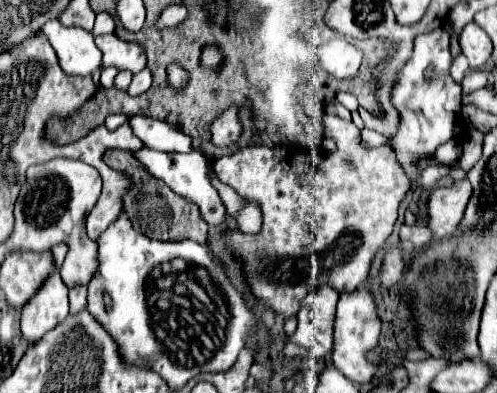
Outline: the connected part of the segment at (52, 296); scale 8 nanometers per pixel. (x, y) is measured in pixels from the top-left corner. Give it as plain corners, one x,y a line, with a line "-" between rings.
52,272
38,292
22,306
22,334
28,342
36,342
48,330
68,316
68,286
62,282
60,272

